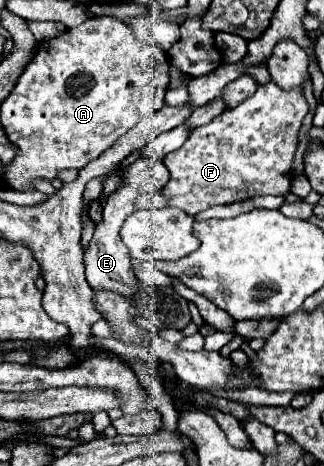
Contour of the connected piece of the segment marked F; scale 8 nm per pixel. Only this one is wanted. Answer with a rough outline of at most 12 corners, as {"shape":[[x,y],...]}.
{"shape":[[276,83],[164,157],[196,215],[288,195],[308,103]]}

